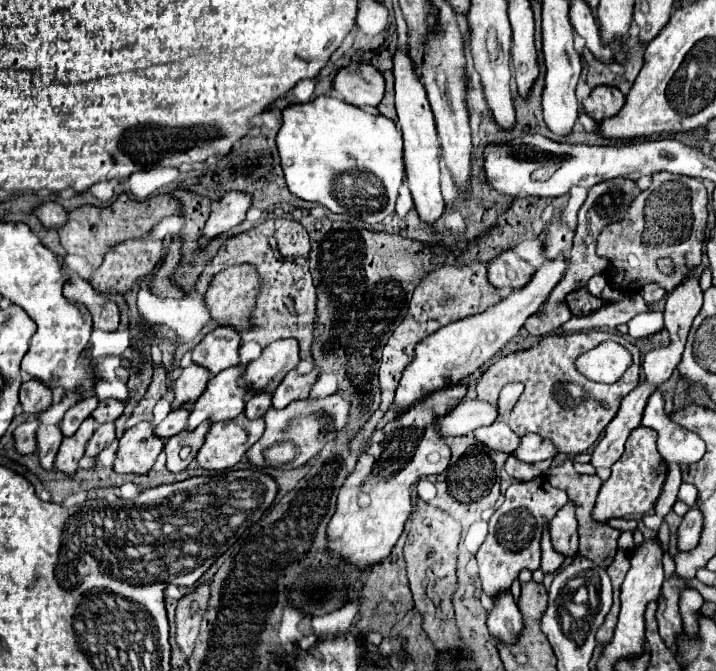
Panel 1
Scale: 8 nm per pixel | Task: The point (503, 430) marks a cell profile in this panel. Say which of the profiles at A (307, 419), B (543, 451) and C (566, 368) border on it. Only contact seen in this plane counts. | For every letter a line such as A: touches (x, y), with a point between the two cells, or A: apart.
A: apart
B: touches (516, 447)
C: touches (512, 429)

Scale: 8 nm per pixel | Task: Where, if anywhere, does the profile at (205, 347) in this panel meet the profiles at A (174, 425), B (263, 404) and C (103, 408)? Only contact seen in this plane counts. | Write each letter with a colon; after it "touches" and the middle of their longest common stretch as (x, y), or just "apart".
A: apart
B: apart
C: apart

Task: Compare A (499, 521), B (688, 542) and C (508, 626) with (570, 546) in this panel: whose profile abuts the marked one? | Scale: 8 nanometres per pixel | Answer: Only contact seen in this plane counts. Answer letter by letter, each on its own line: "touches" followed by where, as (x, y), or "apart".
A: touches (557, 511)
B: apart
C: apart

